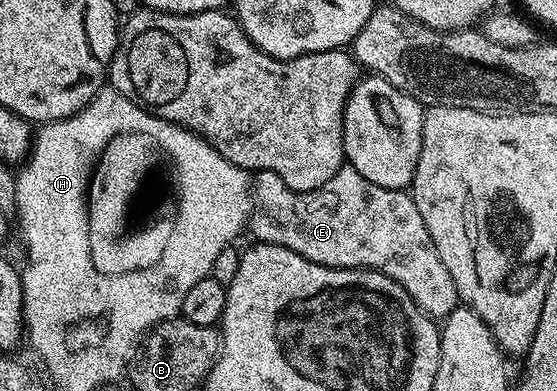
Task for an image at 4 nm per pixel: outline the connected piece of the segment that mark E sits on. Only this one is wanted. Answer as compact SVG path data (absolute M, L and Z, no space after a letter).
M341 166L333 178L322 184L322 188L305 194L282 184L274 172L259 171L254 178L250 234L251 230L256 242L290 248L290 252L298 252L298 256L306 256L306 260L314 264L339 270L382 272L398 283L416 301L418 308L433 320L450 317L460 302L454 280L450 280L450 272L446 272L446 264L442 264L442 256L438 256L438 248L434 248L434 240L430 232L426 232L426 224L422 224L422 215L418 213L411 193L407 189L391 190L368 182L353 166Z

